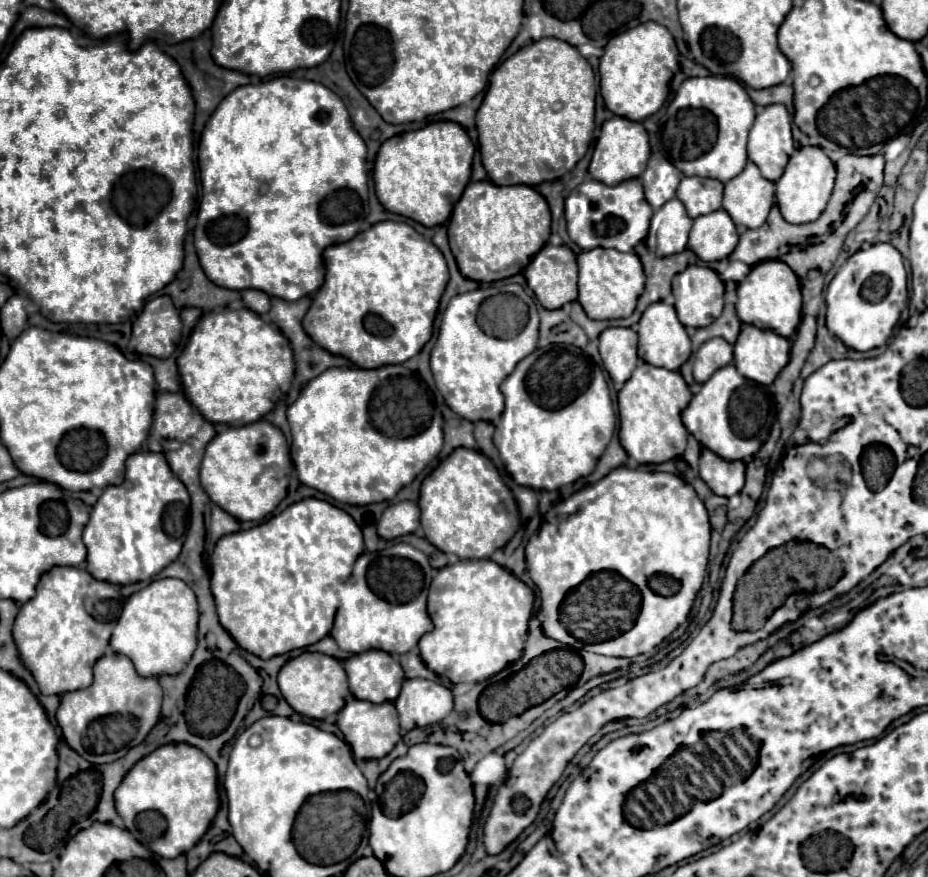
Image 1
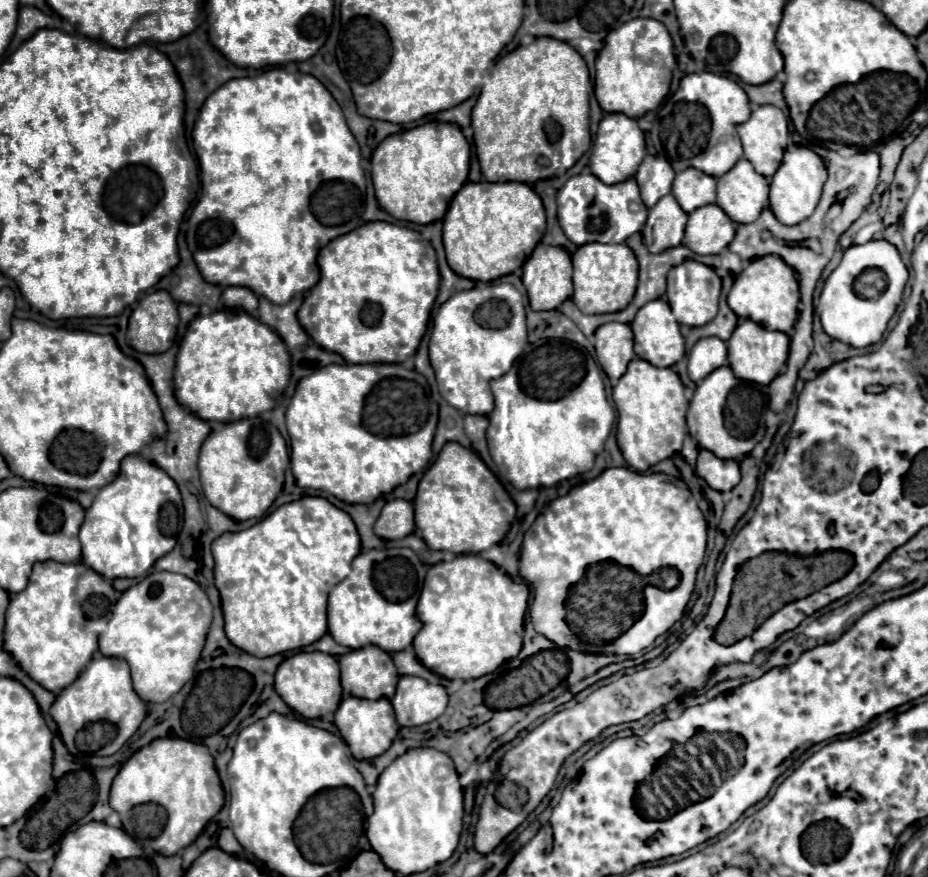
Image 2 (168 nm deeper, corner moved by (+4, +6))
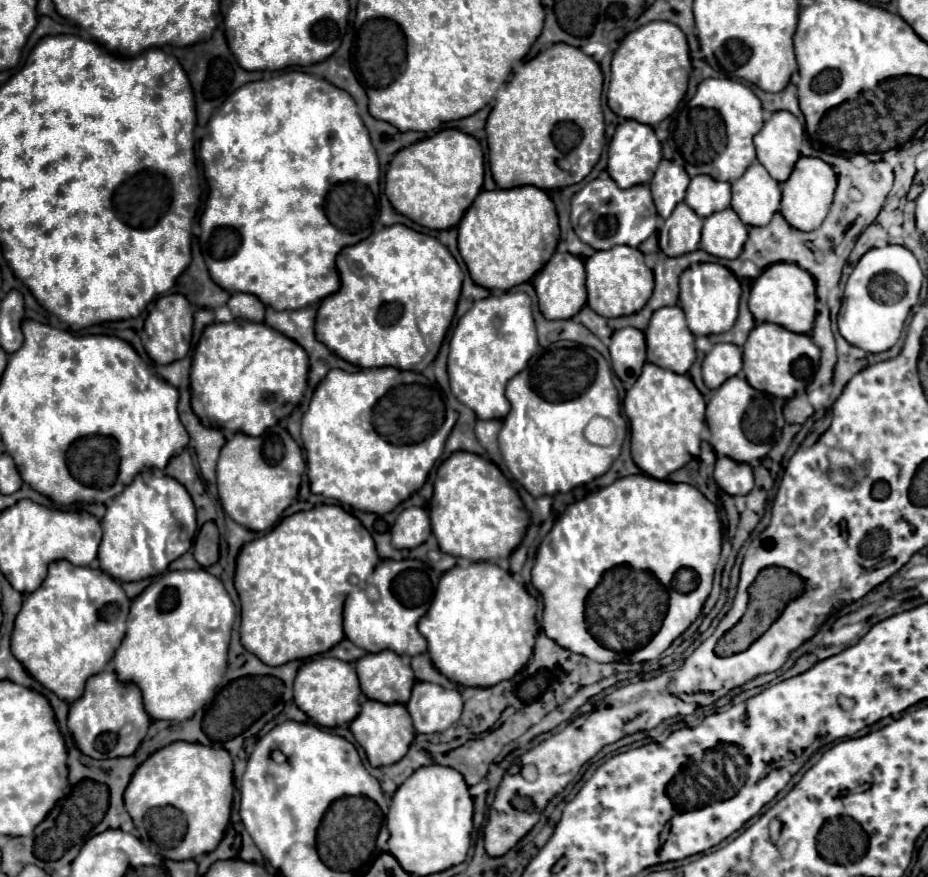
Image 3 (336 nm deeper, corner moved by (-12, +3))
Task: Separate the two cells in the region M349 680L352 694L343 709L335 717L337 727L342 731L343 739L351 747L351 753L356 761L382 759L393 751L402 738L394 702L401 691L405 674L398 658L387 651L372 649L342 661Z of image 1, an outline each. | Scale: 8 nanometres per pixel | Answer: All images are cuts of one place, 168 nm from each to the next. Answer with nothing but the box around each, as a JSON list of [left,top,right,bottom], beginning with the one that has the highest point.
[[342,649,405,703],[335,697,402,761]]

